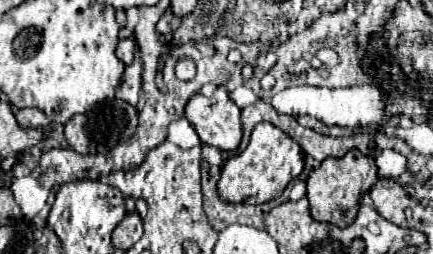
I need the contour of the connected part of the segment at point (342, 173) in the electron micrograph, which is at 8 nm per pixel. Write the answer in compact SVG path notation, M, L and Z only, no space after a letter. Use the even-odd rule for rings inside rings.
M351 149L339 159L325 159L307 179L307 199L311 205L311 217L315 221L333 223L337 227L347 227L355 221L359 211L361 196L379 179L374 159L363 155L359 149Z

